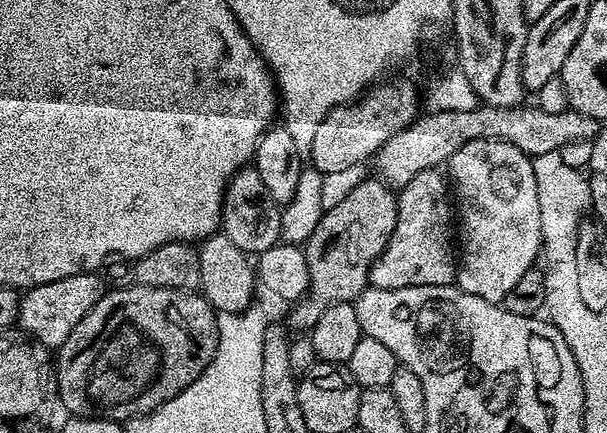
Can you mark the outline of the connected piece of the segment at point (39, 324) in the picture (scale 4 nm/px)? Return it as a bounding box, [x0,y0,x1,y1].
[17,272,104,350]

